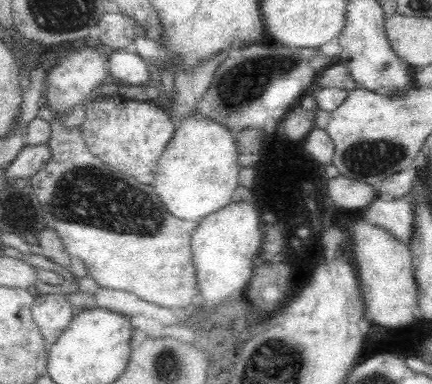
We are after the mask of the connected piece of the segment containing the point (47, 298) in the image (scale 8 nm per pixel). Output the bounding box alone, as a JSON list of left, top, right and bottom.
[31,293,76,355]

